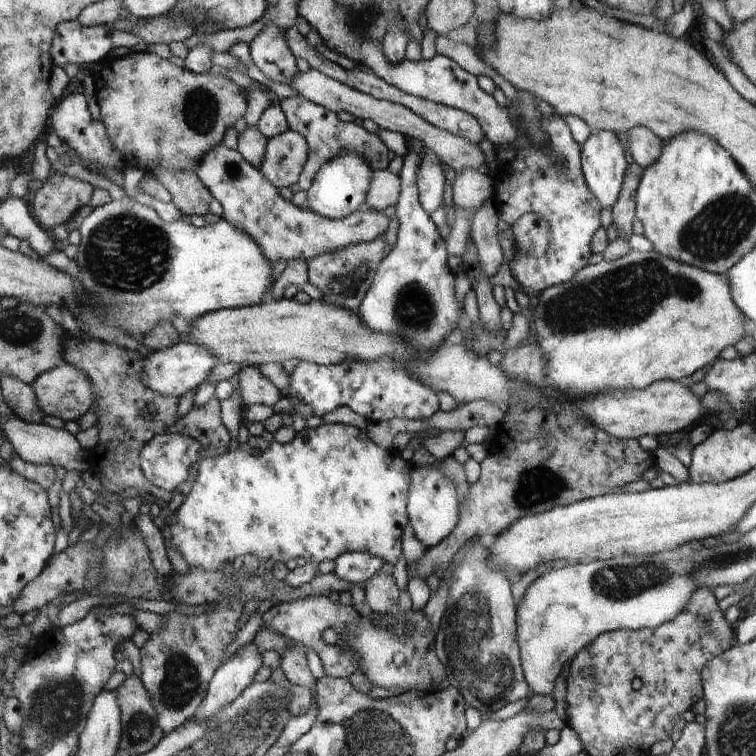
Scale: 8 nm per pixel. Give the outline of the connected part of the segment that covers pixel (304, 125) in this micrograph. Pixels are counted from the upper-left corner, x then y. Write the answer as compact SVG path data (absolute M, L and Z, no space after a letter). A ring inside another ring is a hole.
M297 95L283 98L278 105L286 114L290 130L303 134L307 139L308 154L306 166L300 175L298 186L301 190L308 190L315 180L315 176L320 171L324 163L334 159L344 152L356 152L362 154L364 160L371 165L372 171L384 170L388 166L388 147L384 141L371 131L366 132L363 125L353 122L342 122L336 116L335 112L314 104L312 101L306 100L303 96Z

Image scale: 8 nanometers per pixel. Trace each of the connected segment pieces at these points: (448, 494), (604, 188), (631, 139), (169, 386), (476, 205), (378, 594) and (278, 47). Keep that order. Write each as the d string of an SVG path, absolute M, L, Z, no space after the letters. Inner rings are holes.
M416 466L416 470L411 474L410 499L408 500L408 516L414 530L414 536L427 548L432 548L438 543L442 543L448 535L455 530L460 518L459 493L456 486L440 466Z
M600 130L584 142L582 172L588 188L604 210L610 210L618 200L624 182L626 160L616 132Z
M636 126L630 128L625 136L627 136L634 163L639 164L643 169L648 168L650 164L654 164L660 158L660 152L664 146L663 140L658 138L649 128Z
M180 340L164 350L156 350L152 354L144 356L144 368L142 368L142 382L154 392L159 392L166 397L180 398L187 391L198 388L206 381L212 368L215 367L216 357L212 356L205 346L186 340Z
M484 169L457 172L452 190L455 209L466 212L471 223L482 204L493 197L493 188L493 179Z
M385 566L363 584L365 600L374 612L388 612L388 606L398 601L399 589L391 573L391 567Z
M266 24L248 45L252 62L266 78L290 86L299 70L295 56L286 44L284 30L274 24Z

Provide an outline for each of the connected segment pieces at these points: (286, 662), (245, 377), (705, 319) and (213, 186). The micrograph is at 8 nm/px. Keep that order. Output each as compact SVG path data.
M292 647L283 650L281 653L280 668L282 668L290 684L302 686L313 691L317 679L314 678L308 668L305 651Z
M242 366L238 378L243 404L246 407L251 404L266 404L273 408L274 404L282 398L280 389L276 388L263 372L260 372L259 367Z
M631 249L628 254L618 258L615 261L602 261L598 264L588 264L587 267L582 268L582 271L576 274L575 278L547 288L542 291L538 296L539 302L533 310L533 317L531 322L532 334L538 341L538 346L544 360L546 360L546 381L545 384L552 391L563 393L574 401L580 400L582 396L588 394L598 394L598 392L610 392L610 390L624 390L624 388L633 388L634 390L642 390L643 388L650 387L651 384L661 380L677 381L682 376L694 374L696 370L708 366L710 362L714 362L720 354L720 350L734 346L738 340L742 340L749 331L748 319L744 313L739 309L734 301L734 297L730 296L730 284L726 275L719 275L716 273L708 272L701 268L696 268L682 264L678 260L672 260L668 256L662 256L660 252L650 251L641 252L636 249Z
M222 144L204 154L194 172L213 198L222 205L222 217L248 234L252 240L256 240L268 262L290 262L300 258L306 261L324 252L336 252L356 242L372 242L385 234L390 225L390 217L384 212L371 212L365 208L342 219L329 219L312 211L306 212L284 200L275 185L241 153Z

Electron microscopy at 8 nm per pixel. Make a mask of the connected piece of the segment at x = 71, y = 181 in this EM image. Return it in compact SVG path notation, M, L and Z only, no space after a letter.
M52 172L29 199L31 214L40 227L50 231L54 226L66 224L80 206L86 206L92 190L90 183Z

